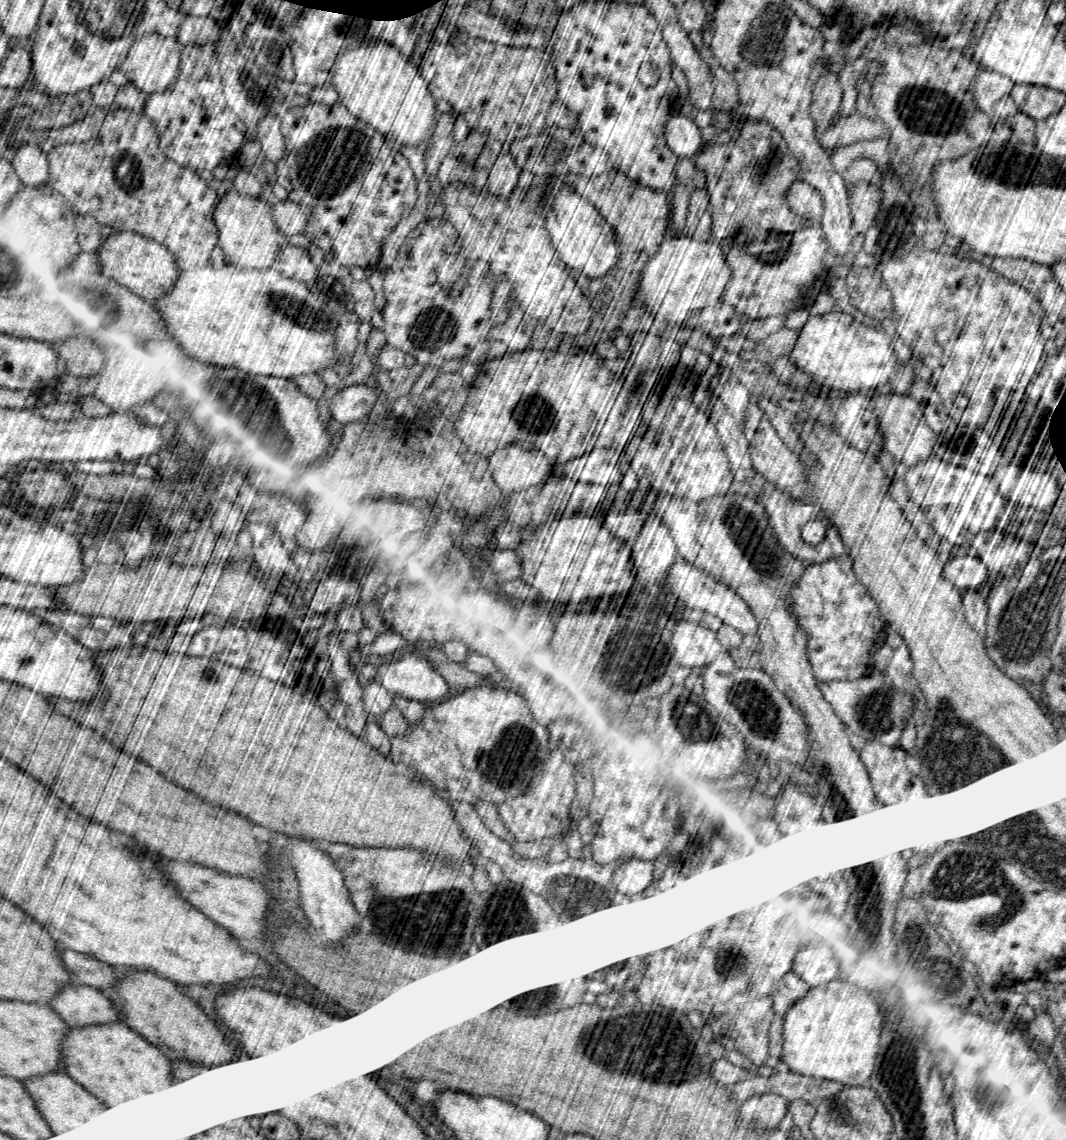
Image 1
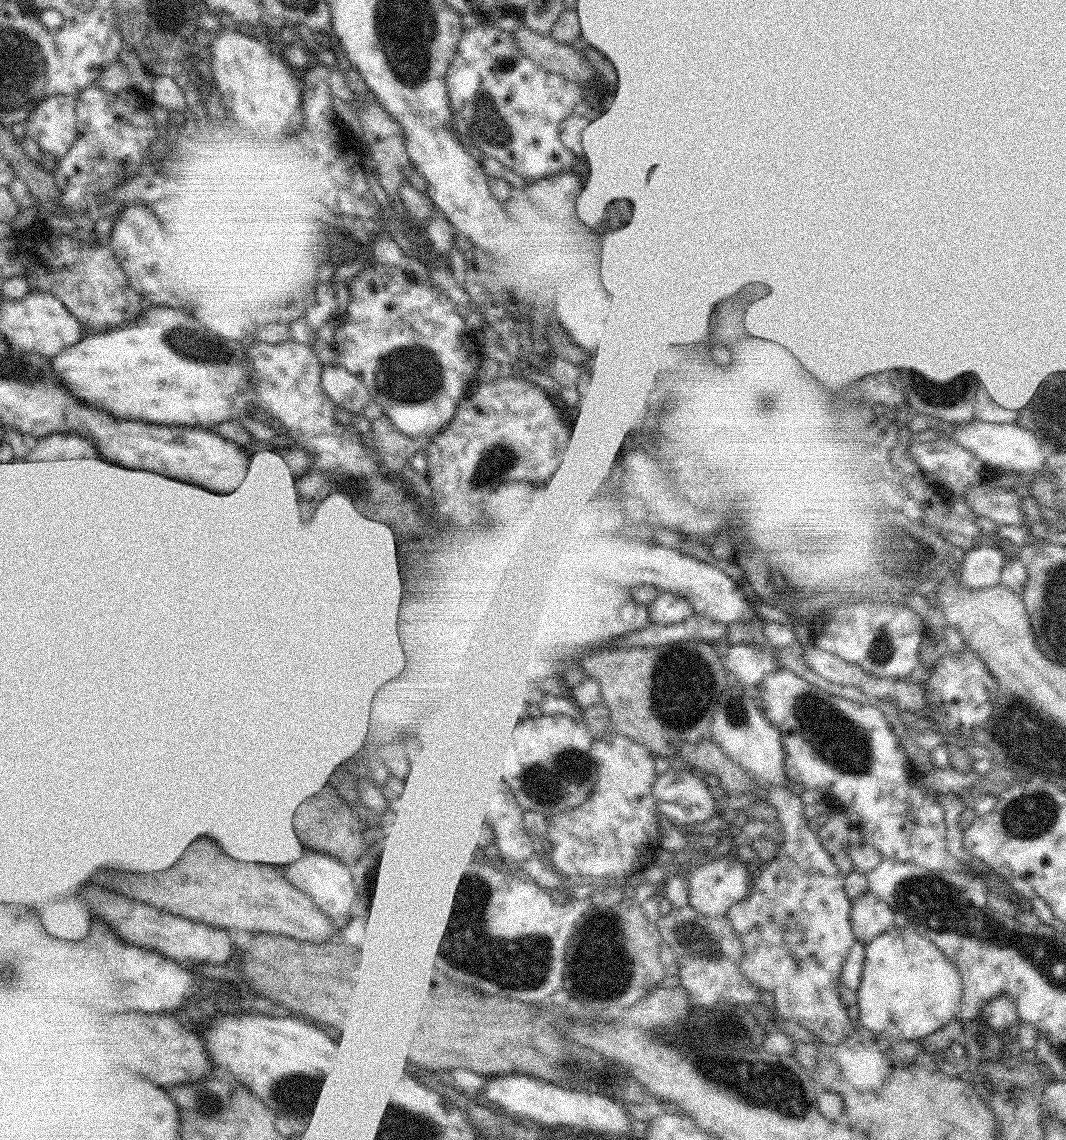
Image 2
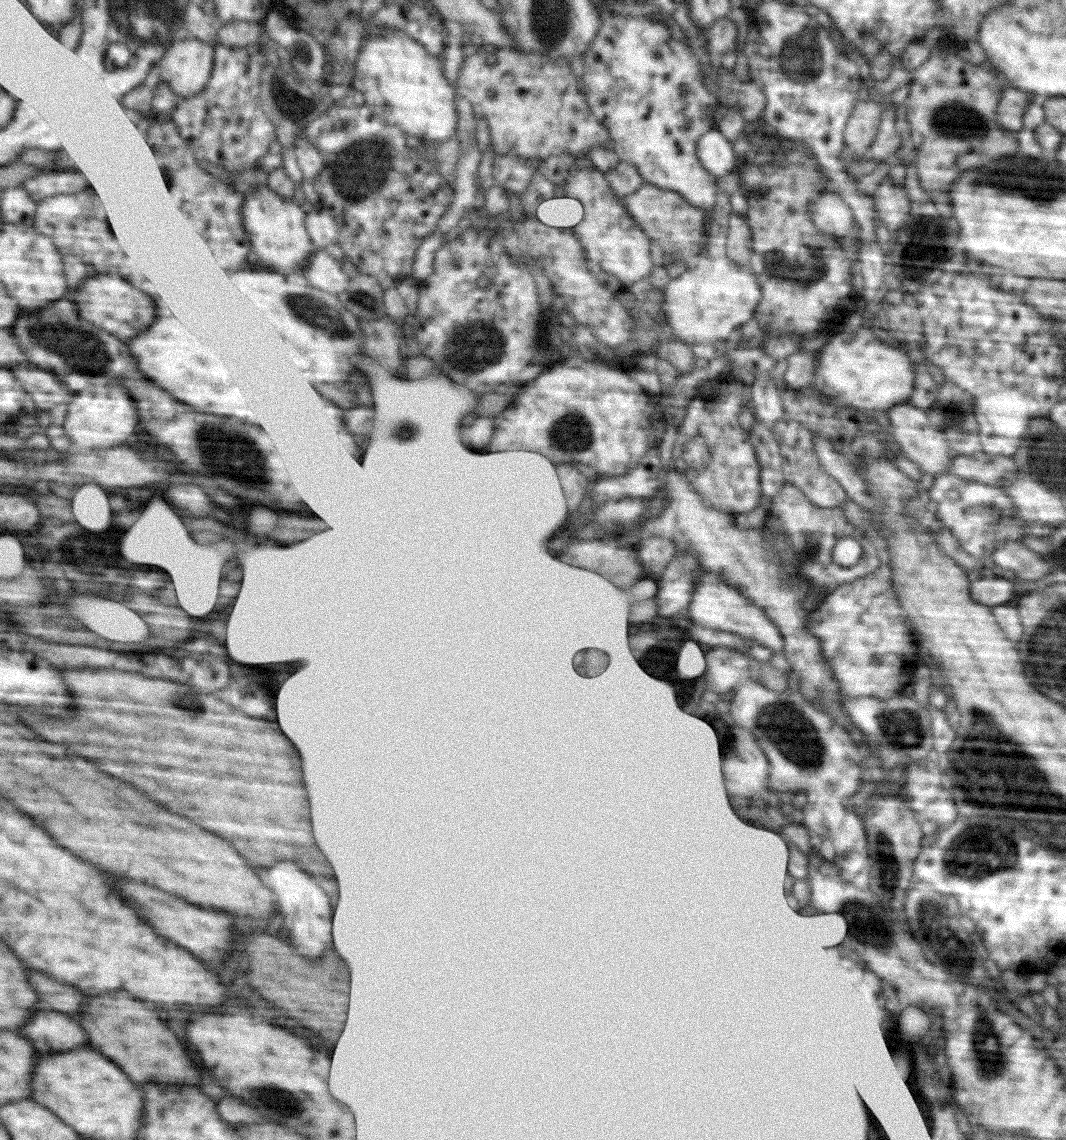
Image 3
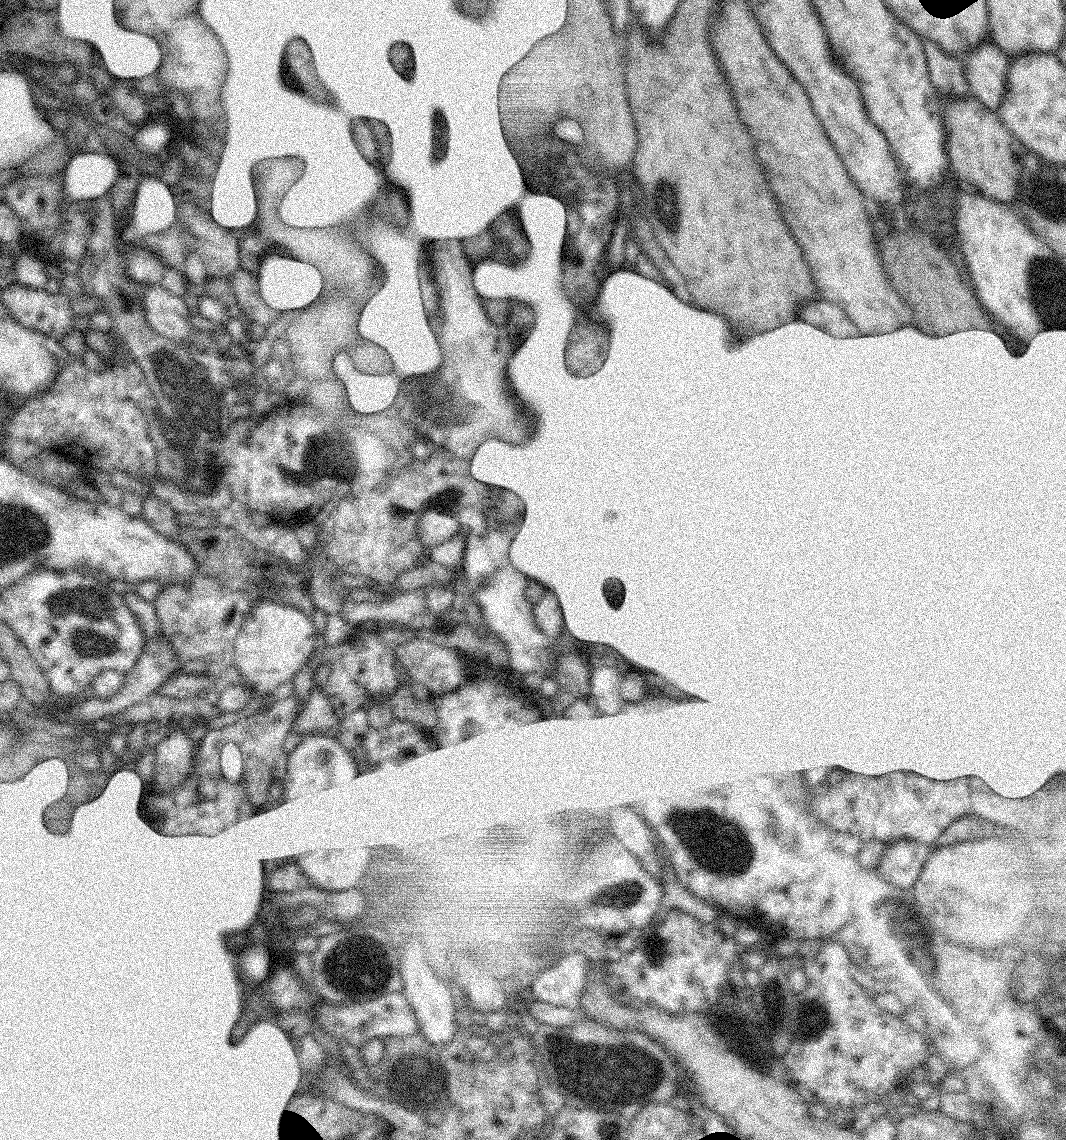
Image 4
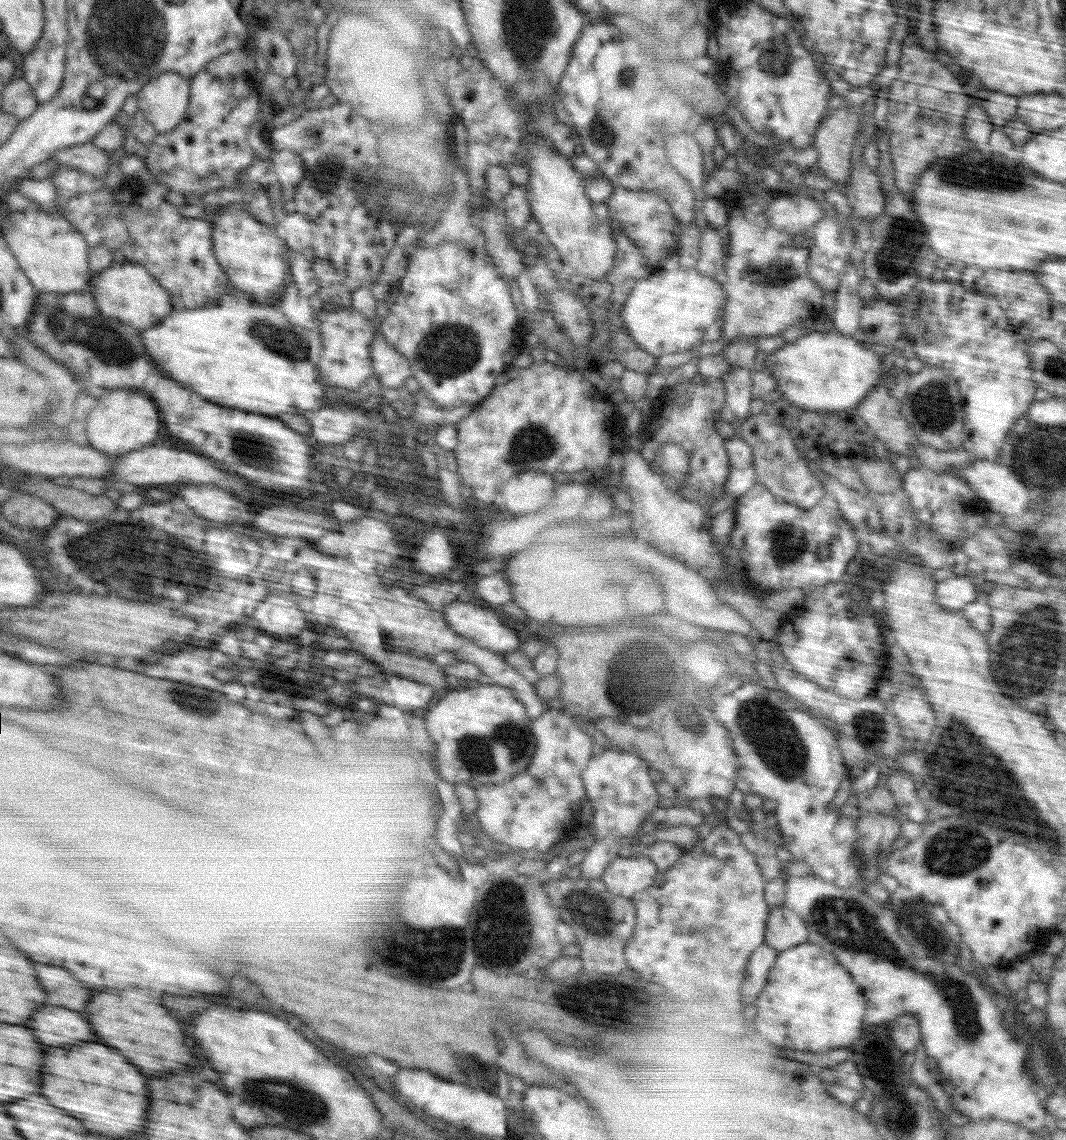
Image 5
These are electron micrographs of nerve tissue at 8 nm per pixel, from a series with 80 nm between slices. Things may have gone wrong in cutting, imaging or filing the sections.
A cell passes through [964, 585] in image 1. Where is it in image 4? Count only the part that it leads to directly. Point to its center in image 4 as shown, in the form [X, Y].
[562, 986]

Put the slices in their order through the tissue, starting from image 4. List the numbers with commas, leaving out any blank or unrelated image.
4, 2, 5, 3, 1

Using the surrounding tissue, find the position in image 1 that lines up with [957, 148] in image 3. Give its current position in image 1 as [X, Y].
[922, 133]

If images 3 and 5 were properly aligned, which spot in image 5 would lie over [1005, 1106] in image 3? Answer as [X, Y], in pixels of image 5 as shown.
[992, 1098]

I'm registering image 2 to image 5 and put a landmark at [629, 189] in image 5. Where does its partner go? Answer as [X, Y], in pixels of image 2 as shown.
[535, 178]

